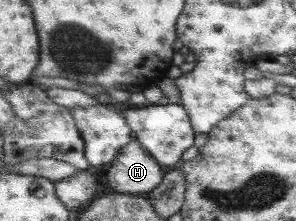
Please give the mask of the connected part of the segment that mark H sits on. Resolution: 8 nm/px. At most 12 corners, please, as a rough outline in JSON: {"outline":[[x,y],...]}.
{"outline":[[138,140],[106,172],[106,189],[146,195],[166,170]]}

